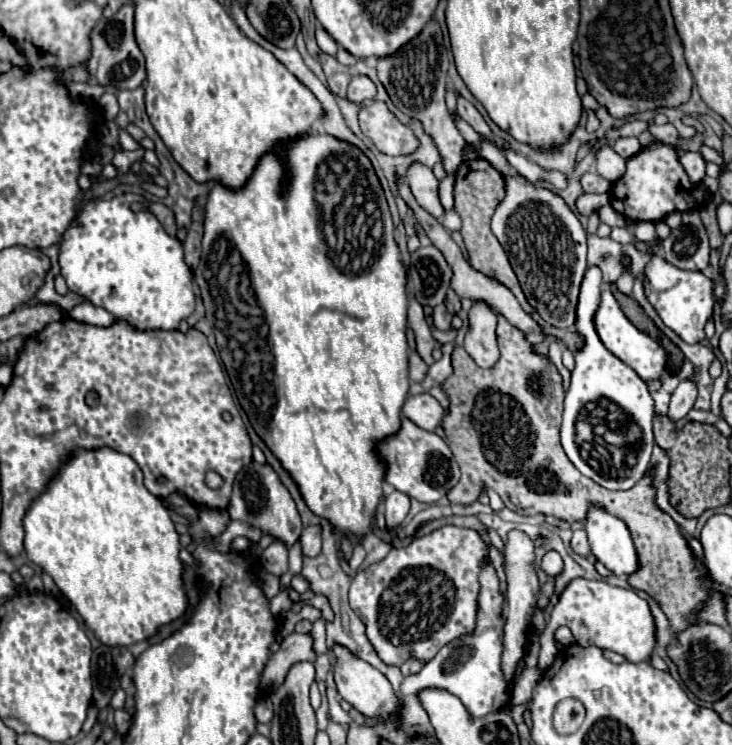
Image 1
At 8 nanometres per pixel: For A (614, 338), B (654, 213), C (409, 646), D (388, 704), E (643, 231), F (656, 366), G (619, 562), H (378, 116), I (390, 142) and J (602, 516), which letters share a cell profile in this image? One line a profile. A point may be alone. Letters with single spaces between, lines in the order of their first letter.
A F
B
C
D
E
G J
H I

